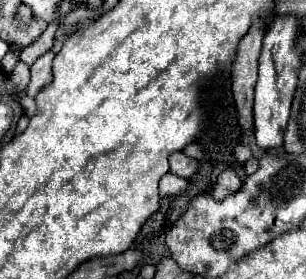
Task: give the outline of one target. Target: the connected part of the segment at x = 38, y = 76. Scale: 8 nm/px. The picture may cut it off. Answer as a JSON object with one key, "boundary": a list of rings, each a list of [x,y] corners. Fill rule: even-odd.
{"boundary":[[[52,47],[52,49],[46,51],[42,57],[38,57],[36,63],[32,65],[32,77],[30,77],[30,83],[28,83],[28,87],[26,87],[26,93],[28,93],[30,97],[36,97],[36,93],[38,93],[44,85],[50,83],[50,77],[52,77],[50,67],[52,67],[52,59],[54,59],[54,51],[56,51],[56,49]]]}

